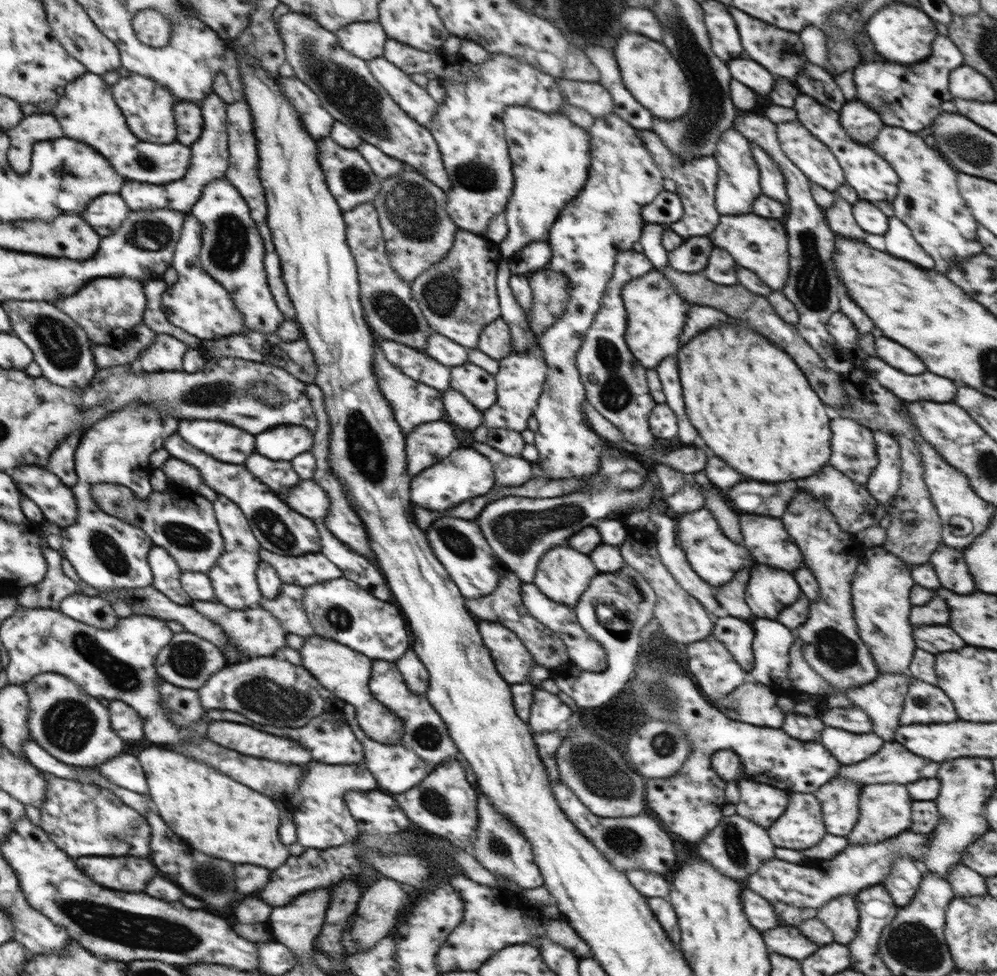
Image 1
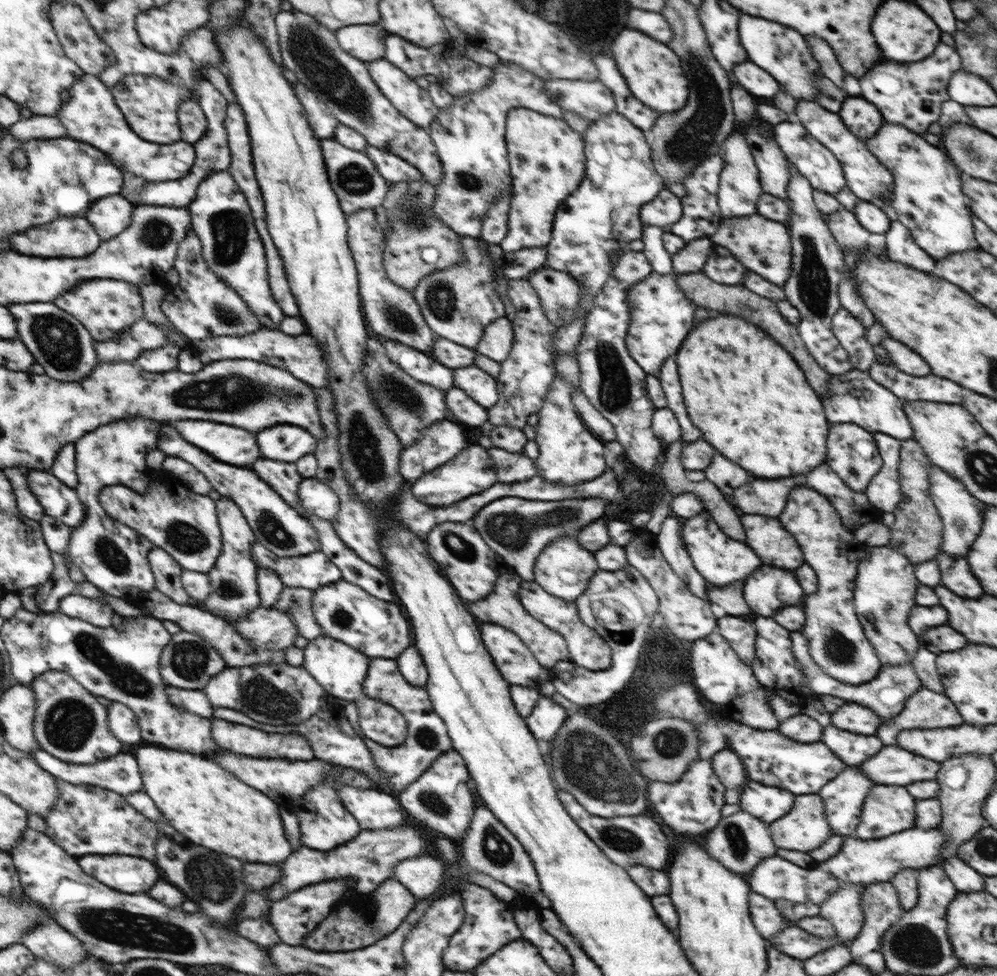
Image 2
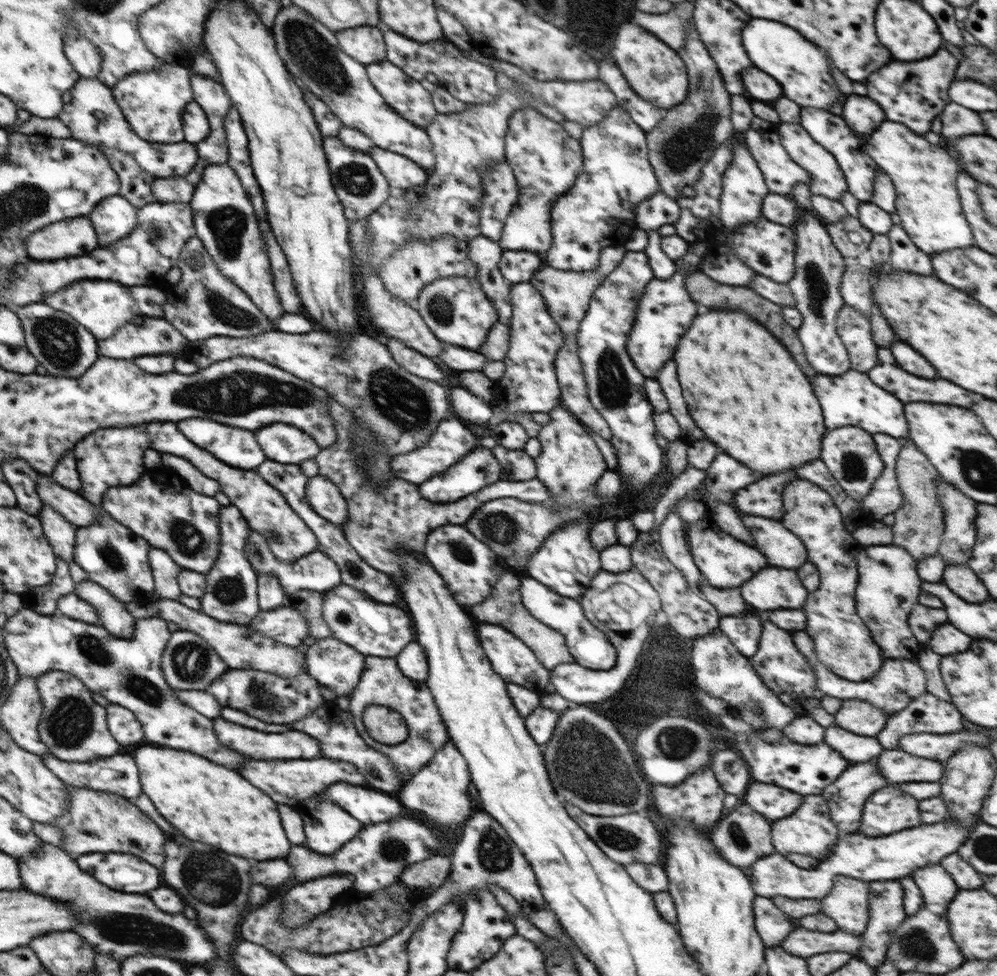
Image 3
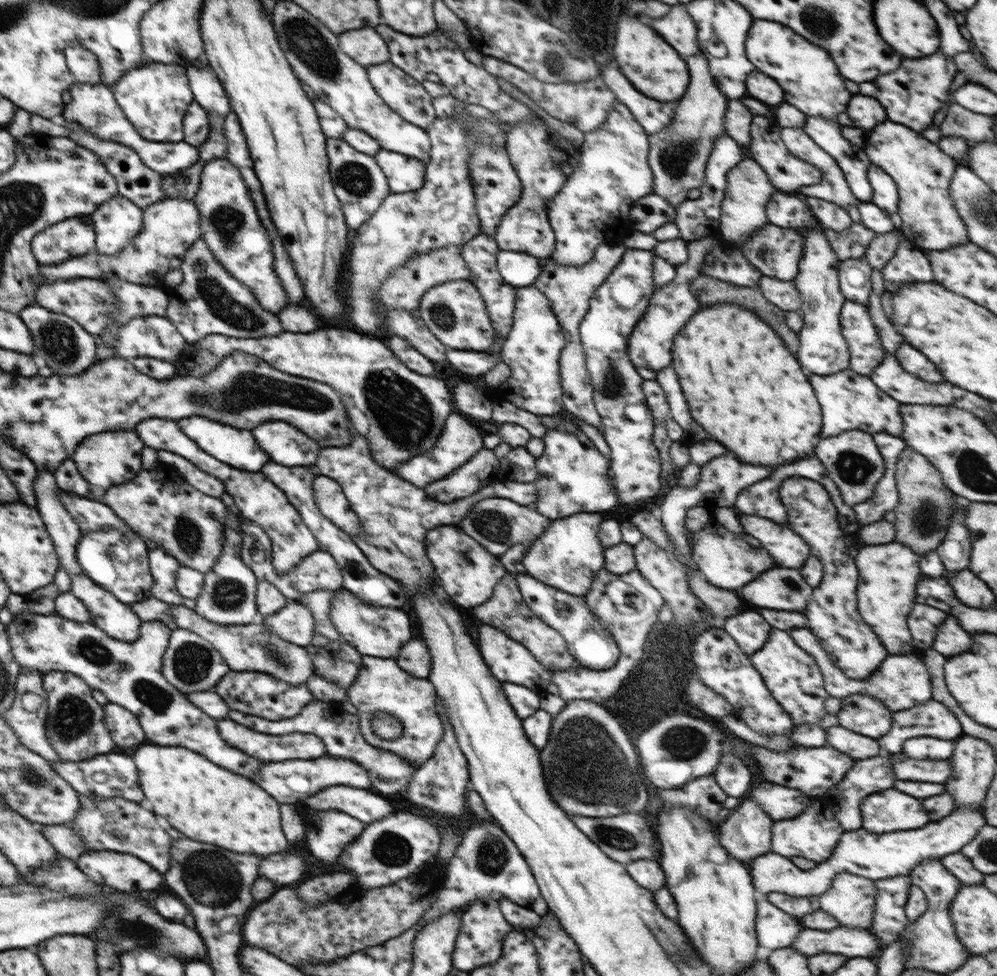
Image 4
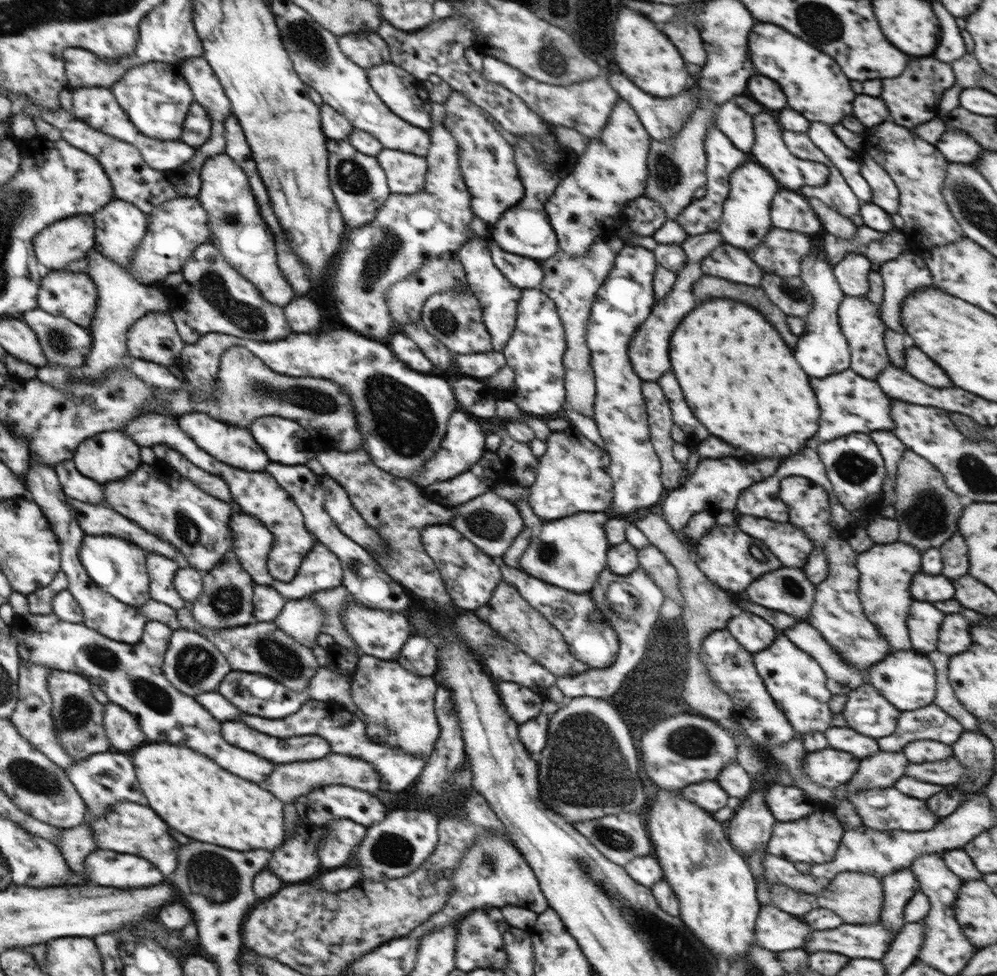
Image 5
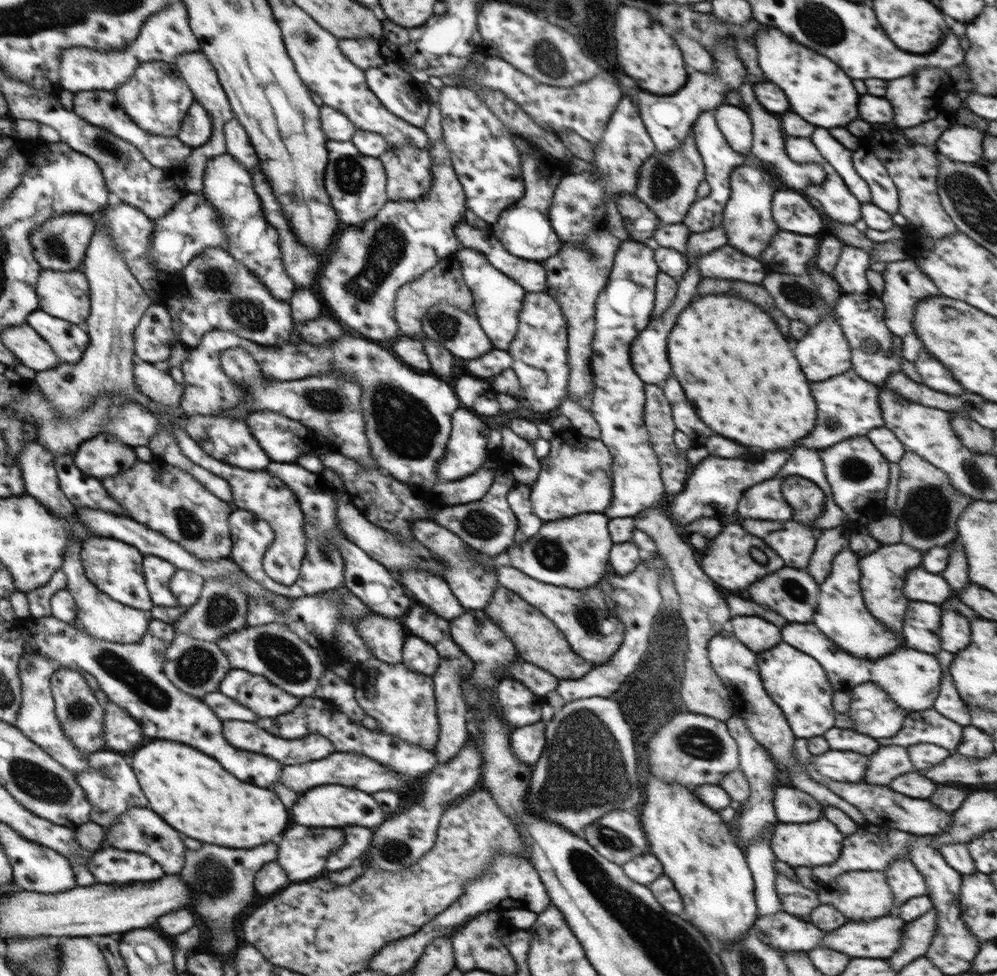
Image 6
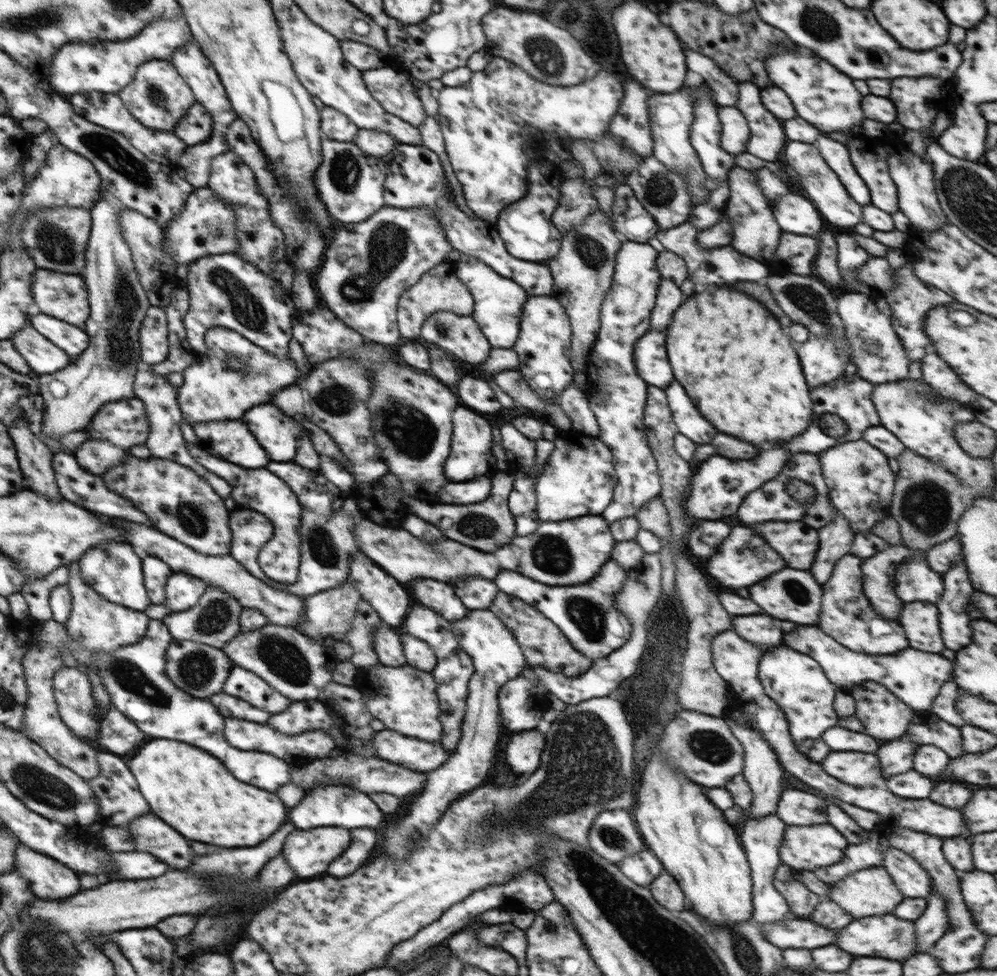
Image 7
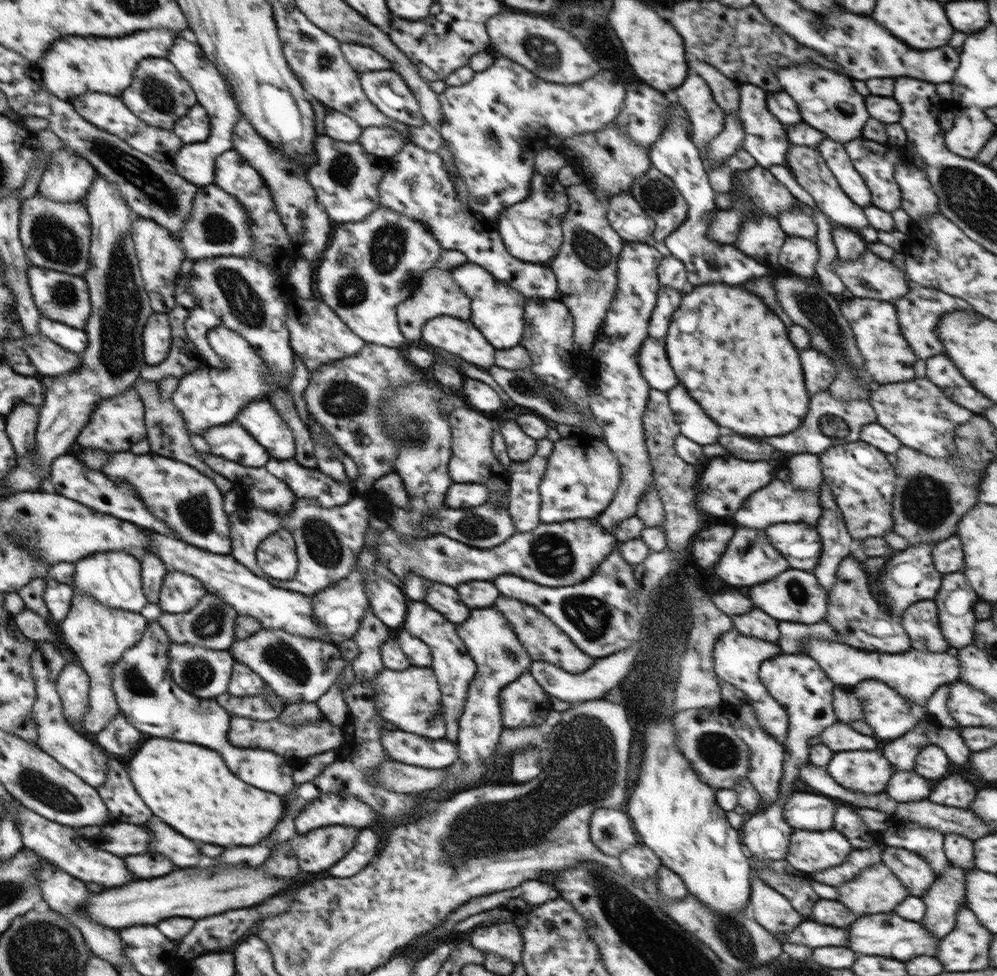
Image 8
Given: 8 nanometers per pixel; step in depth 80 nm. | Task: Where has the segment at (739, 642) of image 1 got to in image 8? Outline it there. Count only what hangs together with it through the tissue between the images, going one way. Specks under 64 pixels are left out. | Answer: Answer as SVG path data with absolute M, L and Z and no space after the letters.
M752 610L742 616L733 615L731 618L733 628L736 628L740 634L771 643L776 643L780 638L781 632L778 630L778 622L760 610Z

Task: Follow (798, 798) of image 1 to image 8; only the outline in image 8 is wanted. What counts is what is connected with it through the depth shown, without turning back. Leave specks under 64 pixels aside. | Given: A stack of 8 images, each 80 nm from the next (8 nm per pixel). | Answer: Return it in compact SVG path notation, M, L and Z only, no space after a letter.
M793 829L785 859L796 870L813 875L843 863L852 849L850 841L836 830Z

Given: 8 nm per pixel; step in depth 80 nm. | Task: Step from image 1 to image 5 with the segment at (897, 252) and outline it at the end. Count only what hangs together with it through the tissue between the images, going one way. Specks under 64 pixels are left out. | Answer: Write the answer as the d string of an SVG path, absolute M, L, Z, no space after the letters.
M908 249L898 258L881 264L878 271L884 283L881 319L886 327L905 334L900 308L902 300L918 288L932 287L933 276L924 260Z

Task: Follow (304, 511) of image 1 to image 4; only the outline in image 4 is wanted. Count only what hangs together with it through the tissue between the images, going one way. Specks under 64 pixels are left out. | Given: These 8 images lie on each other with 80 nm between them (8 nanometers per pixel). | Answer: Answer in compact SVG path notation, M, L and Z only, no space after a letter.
M316 475L313 487L318 511L352 538L357 535L361 531L361 522L352 511L341 486L333 478Z

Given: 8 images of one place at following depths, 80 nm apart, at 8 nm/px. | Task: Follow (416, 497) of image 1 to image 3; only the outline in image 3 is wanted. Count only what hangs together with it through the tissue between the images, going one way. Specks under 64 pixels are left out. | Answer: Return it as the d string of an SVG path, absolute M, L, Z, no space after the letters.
M480 446L471 450L460 462L456 462L454 466L440 471L432 478L428 477L428 480L425 480L418 486L418 489L420 490L420 495L432 503L452 503L466 496L473 495L472 492L478 492L478 490L482 490L488 484L500 481L500 474L502 474L502 470L500 470L500 464L498 464L498 460L494 457L492 450Z

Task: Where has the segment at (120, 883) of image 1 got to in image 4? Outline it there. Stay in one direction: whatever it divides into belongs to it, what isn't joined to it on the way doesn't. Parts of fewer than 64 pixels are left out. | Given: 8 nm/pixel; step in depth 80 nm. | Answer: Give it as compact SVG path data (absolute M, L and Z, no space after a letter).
M88 851L80 855L75 862L92 880L98 884L132 892L132 890L154 890L158 888L164 878L144 860L120 854L120 852Z

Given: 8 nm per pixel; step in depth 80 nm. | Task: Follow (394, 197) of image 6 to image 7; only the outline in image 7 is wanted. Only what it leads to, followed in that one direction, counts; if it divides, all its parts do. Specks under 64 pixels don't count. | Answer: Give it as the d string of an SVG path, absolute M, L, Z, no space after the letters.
M398 143L387 155L382 157L387 165L388 174L384 181L384 200L389 207L418 208L428 207L440 219L441 229L444 229L448 244L454 250L464 255L480 259L484 264L492 267L500 276L505 276L519 284L528 296L550 295L553 291L554 279L551 270L545 263L528 262L514 258L504 248L495 223L478 219L470 219L452 201L452 193L442 169L438 155L422 144Z

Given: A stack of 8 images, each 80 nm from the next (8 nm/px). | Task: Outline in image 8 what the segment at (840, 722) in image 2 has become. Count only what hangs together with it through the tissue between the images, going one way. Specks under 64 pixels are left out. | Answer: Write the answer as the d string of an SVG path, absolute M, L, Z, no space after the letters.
M868 679L859 682L854 686L855 695L860 699L862 710L864 710L864 720L870 724L874 736L884 738L884 740L896 740L908 730L916 726L916 722L928 716L928 710L918 704L909 704L898 692L890 688L886 683L876 679Z

